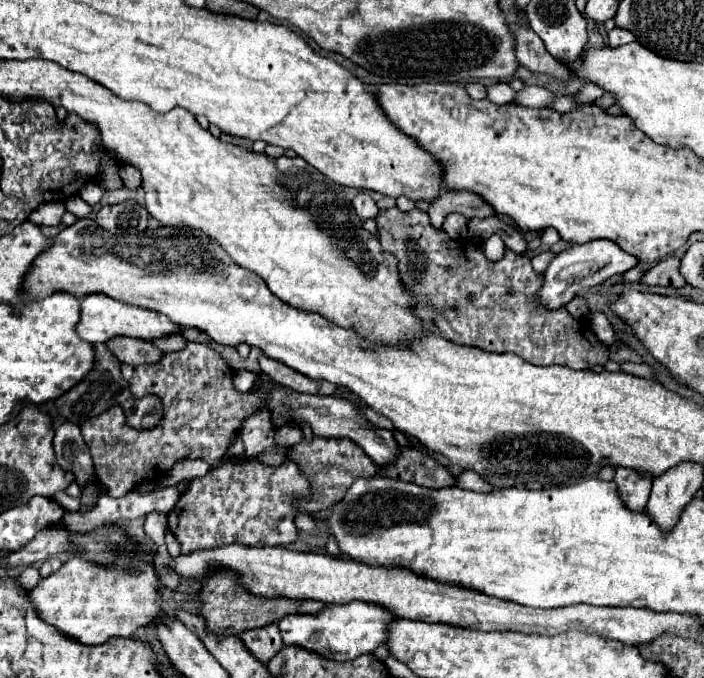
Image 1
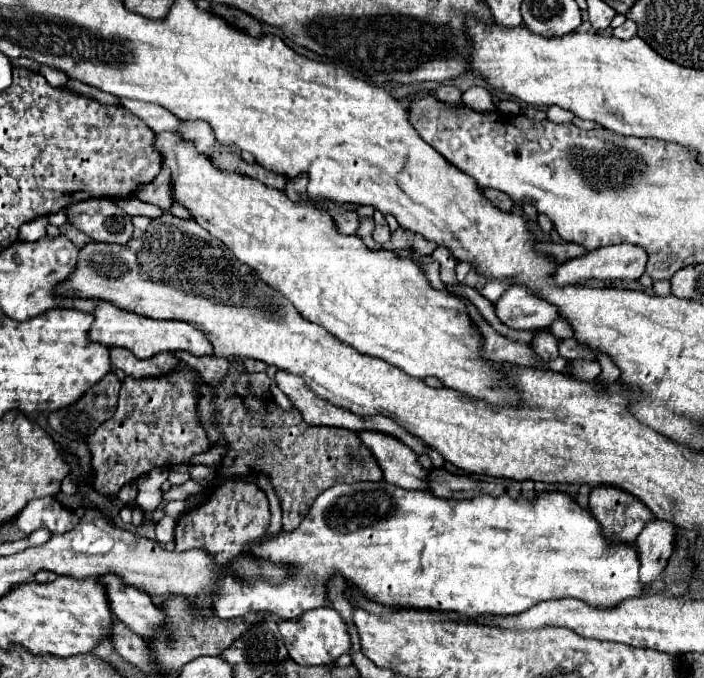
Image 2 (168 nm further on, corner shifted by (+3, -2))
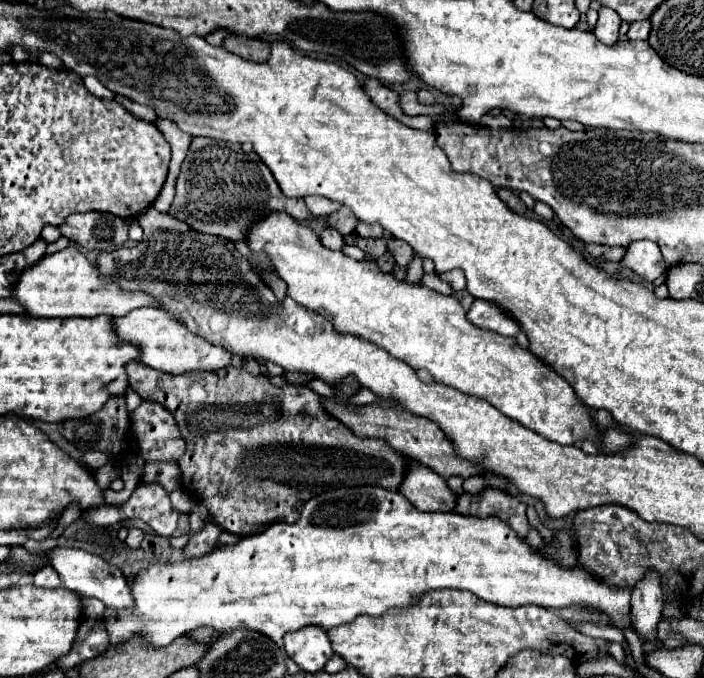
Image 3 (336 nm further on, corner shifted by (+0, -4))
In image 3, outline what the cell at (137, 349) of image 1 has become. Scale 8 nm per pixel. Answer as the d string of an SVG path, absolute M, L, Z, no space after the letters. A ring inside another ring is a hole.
M140 361L128 363L126 371L130 377L130 387L144 401L160 403L176 415L176 425L188 449L186 455L190 455L190 459L178 461L182 471L182 487L208 509L212 519L224 531L234 535L254 535L276 521L292 523L304 501L330 489L374 485L388 491L398 491L404 479L410 459L408 455L394 451L386 441L368 437L362 439L354 435L352 429L342 425L328 413L328 409L324 409L322 397L308 387L274 387L264 375L254 377L244 369L234 367L228 369L224 379L218 379L216 373L206 371L172 377Z

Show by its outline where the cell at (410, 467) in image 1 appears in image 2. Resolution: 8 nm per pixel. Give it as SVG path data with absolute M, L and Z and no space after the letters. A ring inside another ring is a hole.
M433 467L427 471L429 491L443 499L471 499L475 495L503 495L505 487L499 481L477 481L461 475L453 475L445 469Z

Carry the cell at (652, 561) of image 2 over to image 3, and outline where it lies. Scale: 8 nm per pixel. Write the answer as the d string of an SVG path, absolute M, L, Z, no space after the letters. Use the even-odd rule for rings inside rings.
M646 573L642 581L632 589L632 625L644 641L656 639L656 629L664 609L664 593L660 575Z

